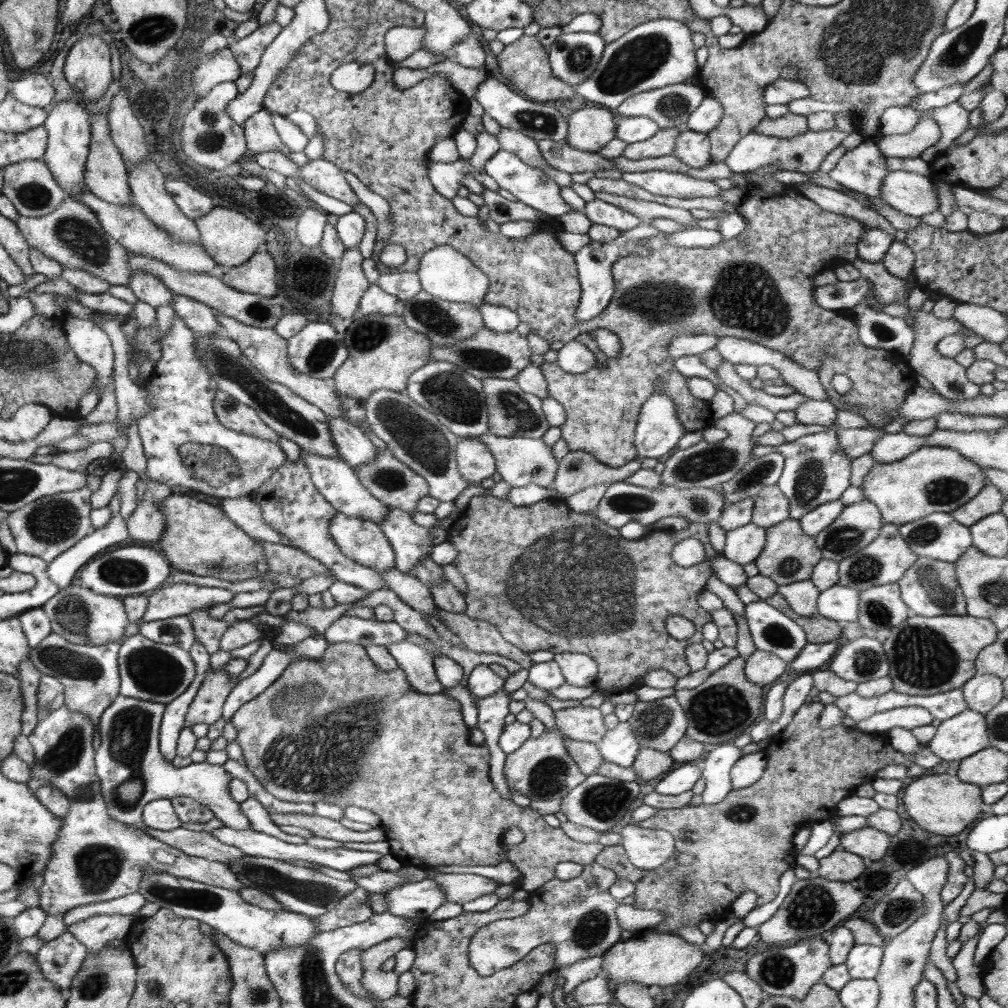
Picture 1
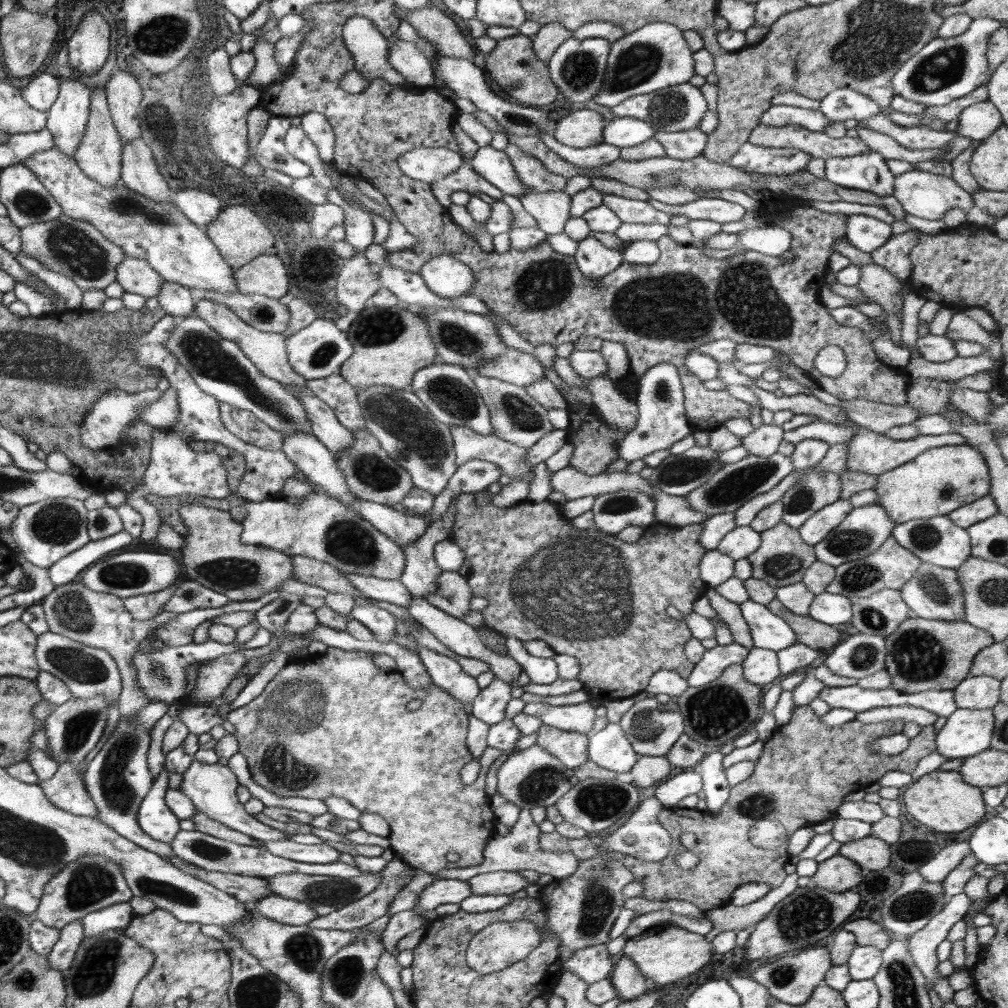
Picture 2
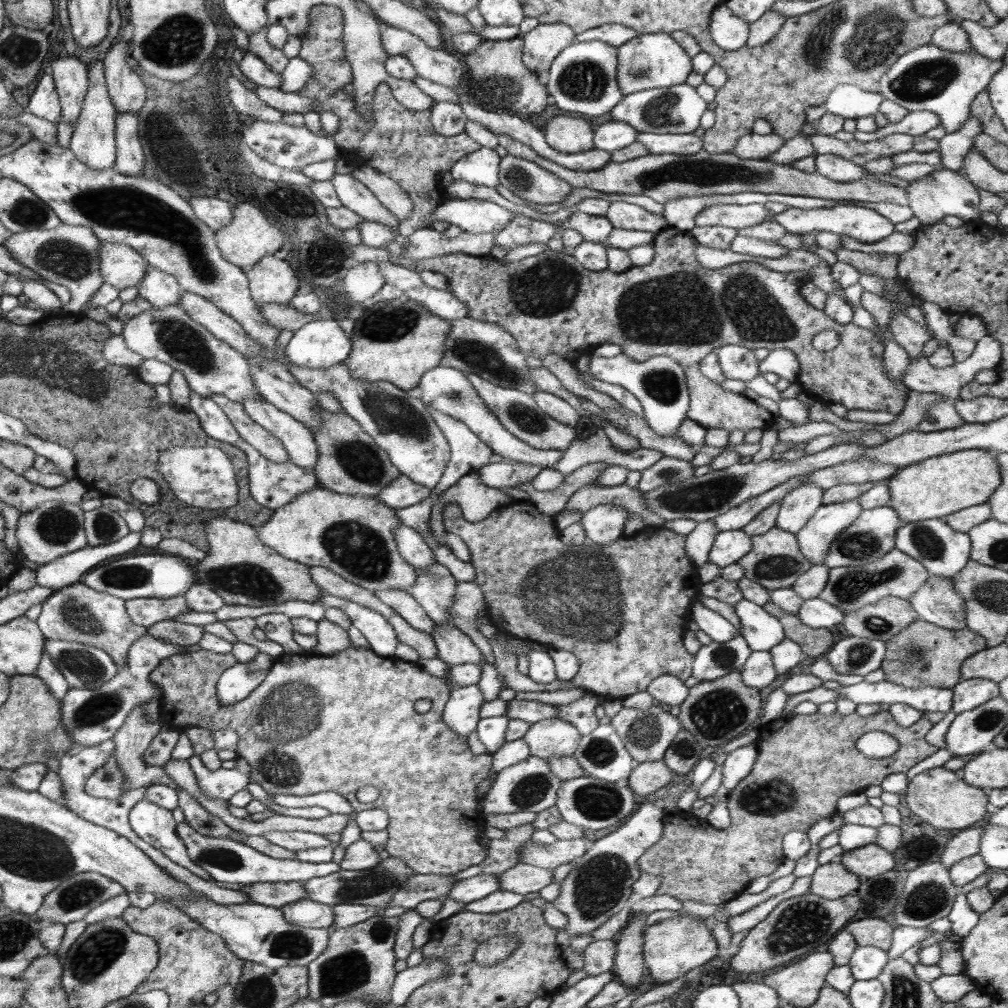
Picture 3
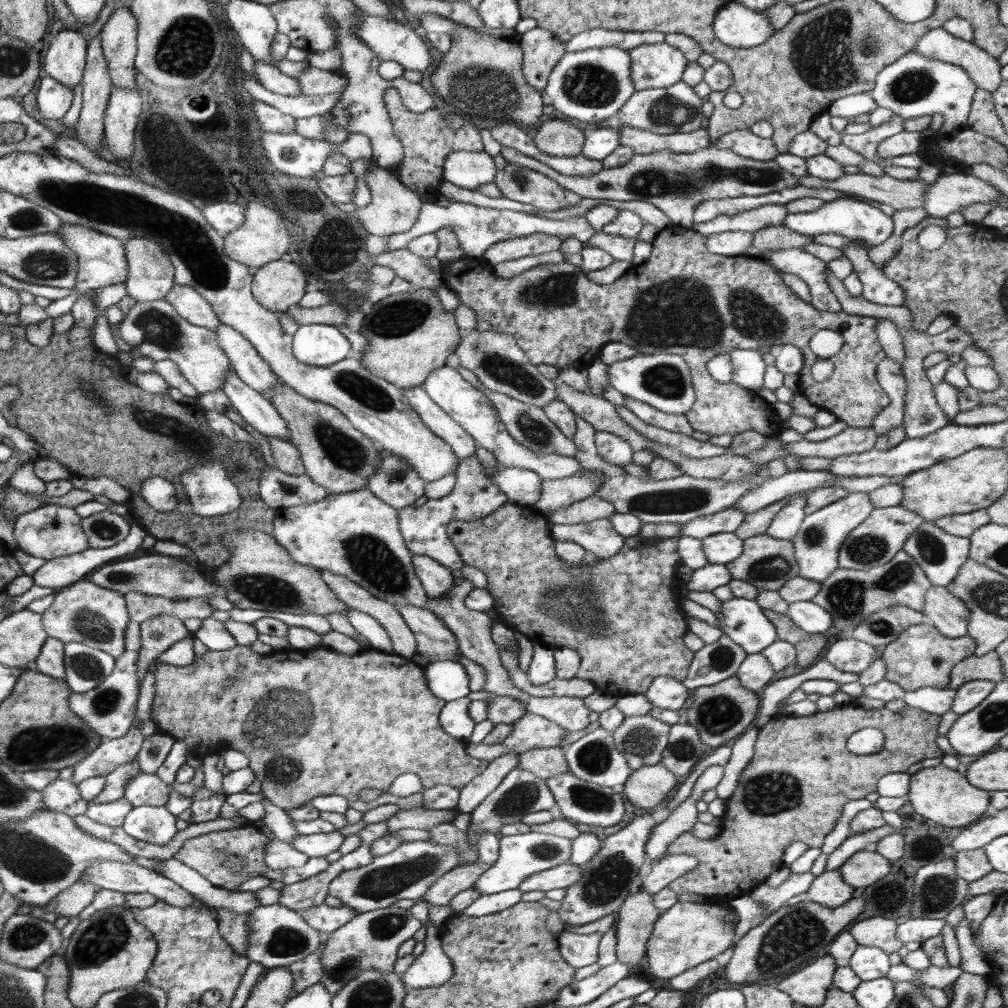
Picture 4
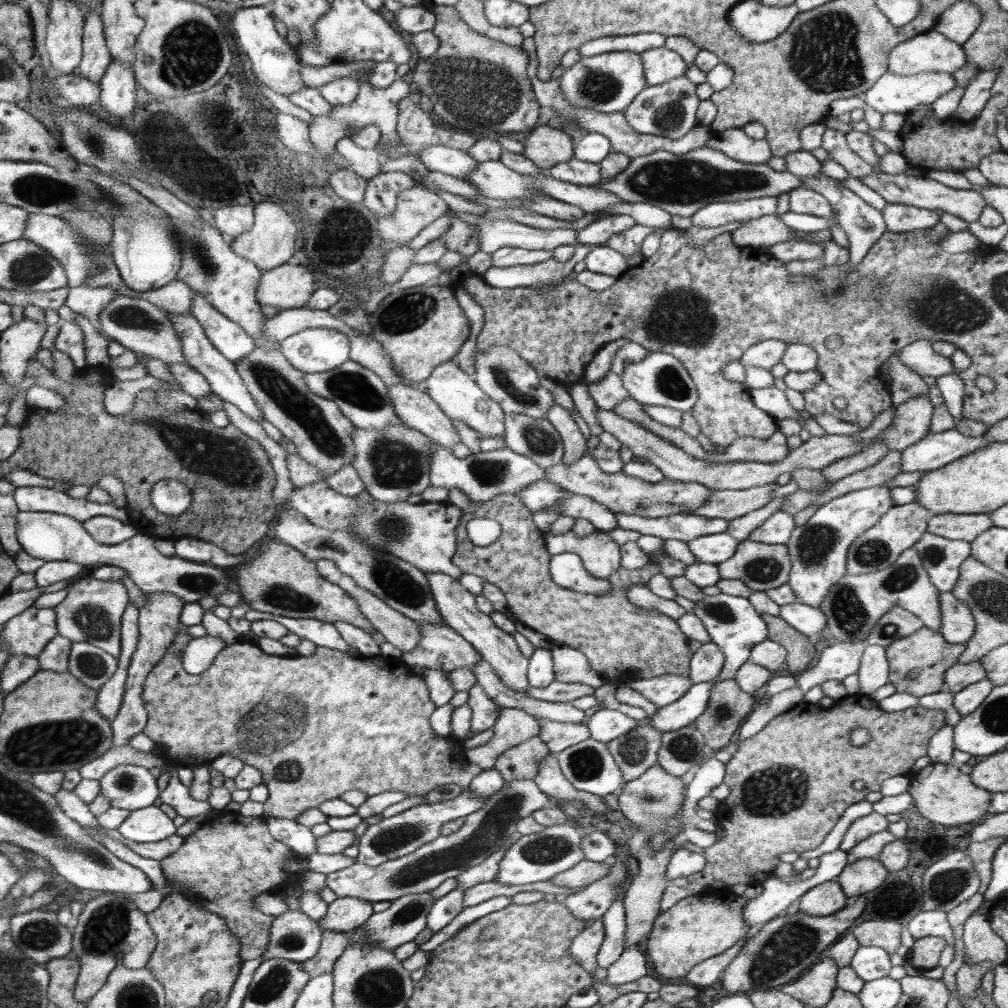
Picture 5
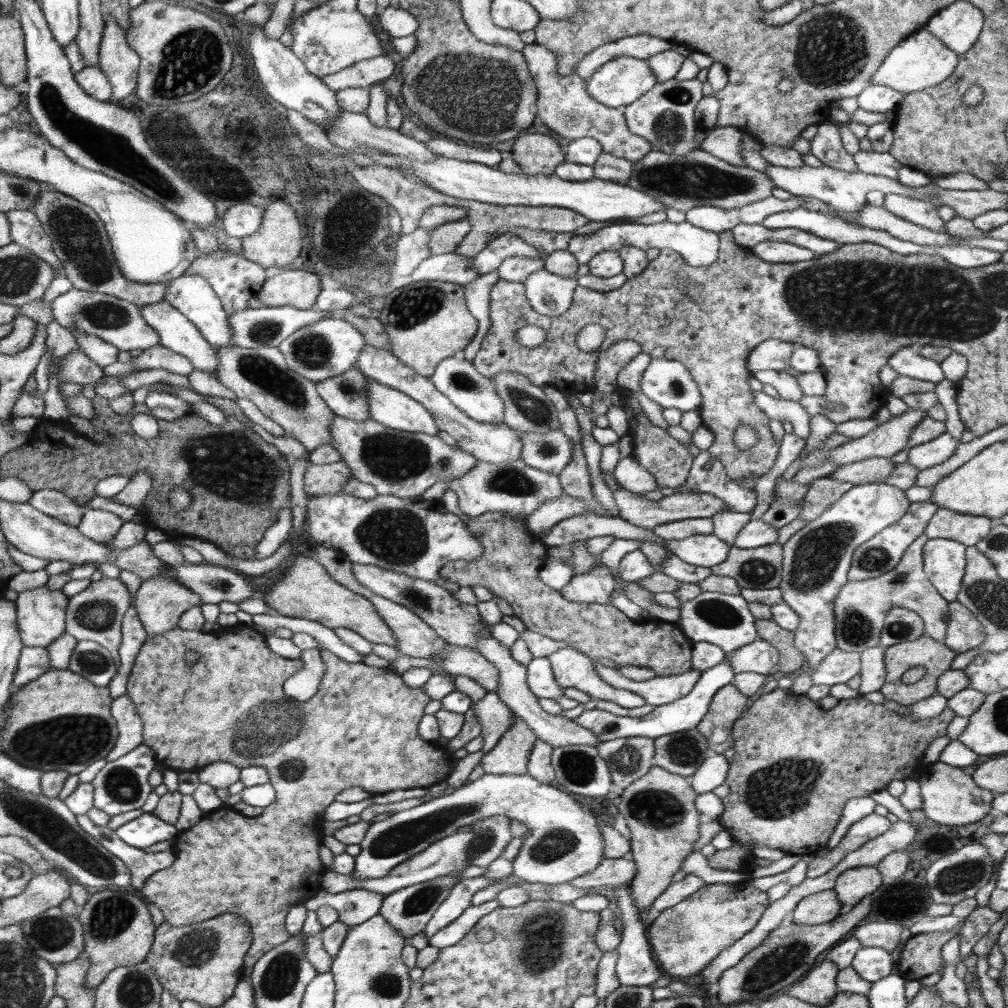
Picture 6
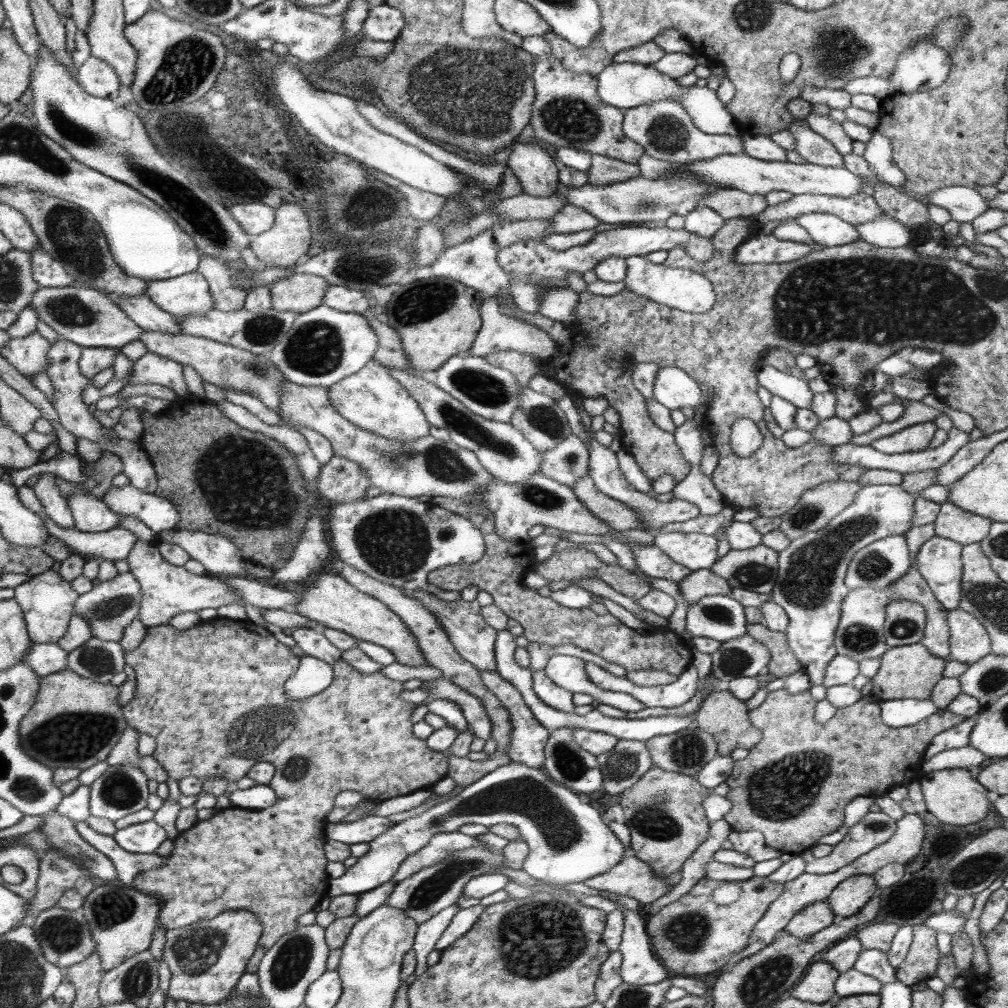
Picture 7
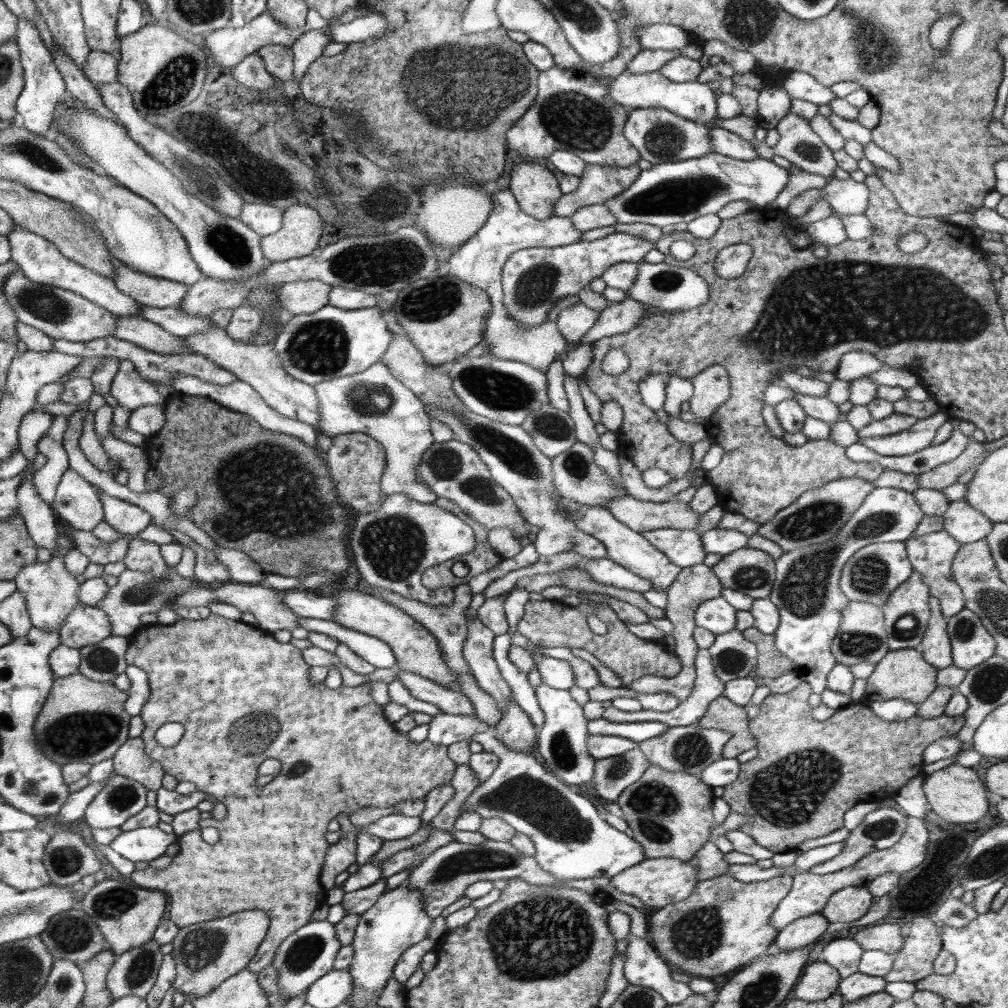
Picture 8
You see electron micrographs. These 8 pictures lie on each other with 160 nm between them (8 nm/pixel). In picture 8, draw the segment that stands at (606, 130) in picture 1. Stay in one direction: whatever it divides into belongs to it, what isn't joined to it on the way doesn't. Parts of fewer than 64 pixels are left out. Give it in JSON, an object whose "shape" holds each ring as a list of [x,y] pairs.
{"shape":[[[521,160],[510,172],[509,191],[515,196],[522,212],[534,218],[550,218],[554,214],[556,201],[563,196],[556,176],[542,161]]]}

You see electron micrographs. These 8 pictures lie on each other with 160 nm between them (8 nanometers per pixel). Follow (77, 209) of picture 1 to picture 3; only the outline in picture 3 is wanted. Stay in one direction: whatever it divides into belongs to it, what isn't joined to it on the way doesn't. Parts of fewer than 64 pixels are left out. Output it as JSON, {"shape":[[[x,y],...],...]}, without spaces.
{"shape":[[[61,223],[52,230],[29,230],[22,233],[13,233],[3,242],[8,250],[20,264],[30,271],[39,274],[45,282],[61,284],[71,292],[68,304],[60,308],[62,314],[82,314],[82,308],[87,304],[105,280],[100,272],[99,246],[102,240],[94,236],[91,228],[86,226],[72,226]]]}

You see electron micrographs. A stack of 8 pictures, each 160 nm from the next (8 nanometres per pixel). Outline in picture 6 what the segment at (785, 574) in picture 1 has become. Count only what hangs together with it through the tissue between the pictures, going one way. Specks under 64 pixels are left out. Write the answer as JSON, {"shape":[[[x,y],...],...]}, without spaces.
{"shape":[[[776,544],[754,549],[730,547],[724,562],[711,566],[711,574],[734,578],[741,588],[776,588],[783,571],[783,547]]]}

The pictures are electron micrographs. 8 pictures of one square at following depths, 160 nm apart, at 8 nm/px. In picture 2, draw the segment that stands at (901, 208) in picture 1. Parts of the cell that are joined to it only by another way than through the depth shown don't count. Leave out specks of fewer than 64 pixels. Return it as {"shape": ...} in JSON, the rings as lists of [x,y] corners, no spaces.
{"shape":[[[918,169],[895,176],[892,196],[900,202],[906,213],[926,220],[940,220],[950,209],[962,209],[968,213],[974,206],[971,194],[964,191],[952,177]]]}

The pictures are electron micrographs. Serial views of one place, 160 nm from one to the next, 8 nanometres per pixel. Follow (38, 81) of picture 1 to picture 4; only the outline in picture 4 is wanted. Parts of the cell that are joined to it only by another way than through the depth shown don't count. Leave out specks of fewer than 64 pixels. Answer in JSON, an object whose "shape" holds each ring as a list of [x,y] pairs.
{"shape":[[[50,75],[42,78],[36,96],[40,113],[48,120],[60,120],[71,107],[74,95],[74,90],[61,85]]]}

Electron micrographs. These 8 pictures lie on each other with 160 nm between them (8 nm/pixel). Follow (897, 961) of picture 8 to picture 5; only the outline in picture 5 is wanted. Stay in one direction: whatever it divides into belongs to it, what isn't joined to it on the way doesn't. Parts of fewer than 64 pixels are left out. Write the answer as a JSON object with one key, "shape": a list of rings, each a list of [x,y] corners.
{"shape":[[[925,936],[915,939],[914,946],[907,950],[905,961],[924,970],[932,970],[938,965],[942,951],[946,948],[946,942],[939,936]]]}

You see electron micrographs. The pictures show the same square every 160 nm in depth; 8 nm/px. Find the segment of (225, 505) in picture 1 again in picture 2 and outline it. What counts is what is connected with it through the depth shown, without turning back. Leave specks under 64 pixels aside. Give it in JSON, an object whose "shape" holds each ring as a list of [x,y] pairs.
{"shape":[[[309,492],[300,502],[289,503],[285,500],[268,498],[264,501],[246,501],[246,518],[241,522],[242,544],[264,546],[288,556],[302,555],[327,562],[341,574],[355,572],[362,576],[375,576],[382,580],[399,580],[406,566],[405,554],[390,538],[376,530],[365,518],[362,518],[346,503],[332,498],[326,492]]]}

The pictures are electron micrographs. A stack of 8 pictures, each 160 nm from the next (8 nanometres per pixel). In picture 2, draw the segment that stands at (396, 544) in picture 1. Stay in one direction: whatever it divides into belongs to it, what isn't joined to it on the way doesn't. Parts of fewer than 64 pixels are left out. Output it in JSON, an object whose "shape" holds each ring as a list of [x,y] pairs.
{"shape":[[[457,496],[451,500],[442,518],[428,525],[420,539],[401,548],[406,566],[399,581],[411,592],[411,596],[425,598],[429,592],[437,589],[437,578],[442,570],[436,564],[433,552],[438,542],[445,542],[452,532],[456,499]]]}

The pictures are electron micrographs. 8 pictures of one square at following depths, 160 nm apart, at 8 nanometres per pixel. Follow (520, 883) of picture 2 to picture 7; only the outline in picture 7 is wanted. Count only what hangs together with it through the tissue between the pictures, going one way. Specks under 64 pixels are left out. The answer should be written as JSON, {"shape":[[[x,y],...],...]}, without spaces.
{"shape":[[[631,849],[614,868],[584,881],[587,887],[608,891],[637,900],[642,906],[652,904],[670,891],[670,884],[643,860],[636,858]]]}

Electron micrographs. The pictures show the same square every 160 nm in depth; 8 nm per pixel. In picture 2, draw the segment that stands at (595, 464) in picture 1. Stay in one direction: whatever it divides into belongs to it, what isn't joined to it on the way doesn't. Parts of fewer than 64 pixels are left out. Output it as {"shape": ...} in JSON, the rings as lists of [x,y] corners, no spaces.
{"shape":[[[568,466],[551,476],[552,488],[562,491],[568,501],[586,496],[602,496],[617,490],[637,490],[655,498],[653,488],[648,486],[647,480],[638,473],[626,473],[626,470],[590,476]]]}

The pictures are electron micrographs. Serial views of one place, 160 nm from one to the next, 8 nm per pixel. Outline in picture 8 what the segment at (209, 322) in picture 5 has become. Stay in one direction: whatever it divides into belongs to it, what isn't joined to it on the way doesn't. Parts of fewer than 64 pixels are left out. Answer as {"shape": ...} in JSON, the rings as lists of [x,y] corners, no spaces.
{"shape":[[[110,255],[115,268],[113,283],[120,292],[131,296],[139,304],[153,307],[178,307],[188,292],[185,284],[153,277],[120,262]]]}

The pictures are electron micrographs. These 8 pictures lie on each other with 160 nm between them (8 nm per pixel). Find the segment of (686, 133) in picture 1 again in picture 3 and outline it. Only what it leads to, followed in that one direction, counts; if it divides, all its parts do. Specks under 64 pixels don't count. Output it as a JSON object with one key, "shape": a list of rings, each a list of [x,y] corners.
{"shape":[[[641,132],[636,135],[650,154],[691,155],[703,149],[703,140],[698,133],[688,134],[654,134]]]}

